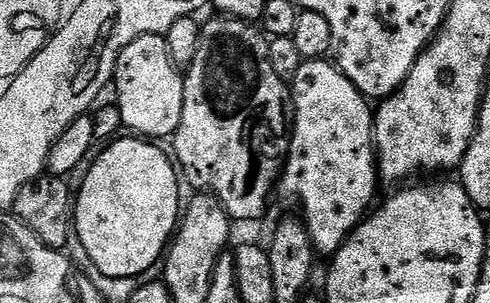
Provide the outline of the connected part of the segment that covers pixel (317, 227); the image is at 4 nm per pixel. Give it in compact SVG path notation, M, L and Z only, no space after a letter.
M327 58L305 59L301 62L296 76L290 80L290 122L292 125L292 134L288 141L288 158L283 171L280 173L278 191L279 194L282 193L286 198L293 199L300 206L301 213L299 212L299 214L302 216L304 226L307 227L310 233L312 246L316 248L321 256L331 257L352 236L353 231L364 222L370 208L373 206L372 198L376 195L376 183L378 184L376 145L374 142L374 111L370 106L369 100L365 99L363 93L340 72L340 68L336 66L335 62L329 61Z

